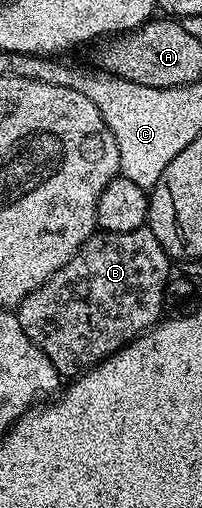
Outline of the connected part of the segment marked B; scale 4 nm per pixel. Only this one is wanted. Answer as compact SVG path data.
M148 226L141 229L133 229L133 233L99 231L87 238L81 245L81 249L77 249L75 256L61 269L57 269L57 273L53 273L53 277L49 277L49 281L42 283L37 290L29 293L20 301L17 308L19 324L23 332L29 337L29 341L33 341L33 345L37 345L37 349L41 349L41 353L45 353L45 357L49 357L49 361L53 362L54 368L58 370L61 377L78 376L88 368L94 367L100 359L119 351L125 344L130 343L132 339L135 339L145 331L150 331L156 323L160 322L161 316L164 314L162 311L167 293L167 274L170 273L172 266L172 260L165 253L161 241L157 241L157 237L153 237L153 233Z

